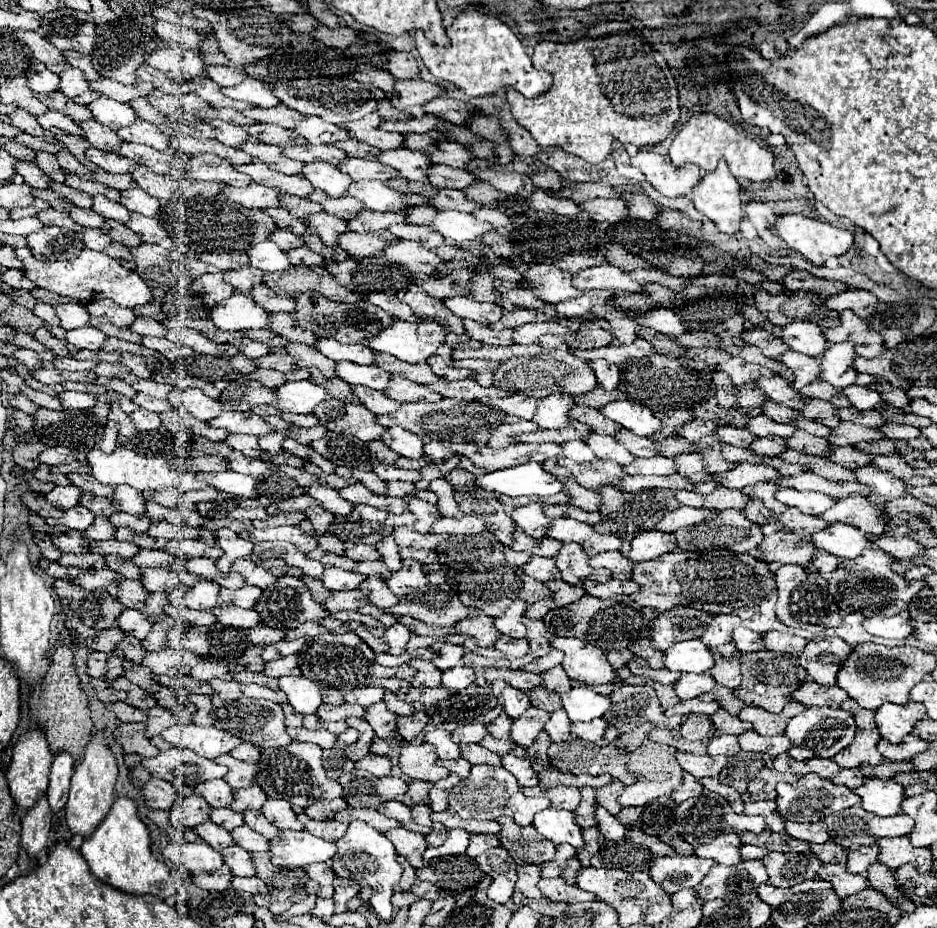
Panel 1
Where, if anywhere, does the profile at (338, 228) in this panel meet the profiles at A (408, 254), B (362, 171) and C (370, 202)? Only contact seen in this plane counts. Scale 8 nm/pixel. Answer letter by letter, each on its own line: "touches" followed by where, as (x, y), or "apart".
A: apart
B: apart
C: apart

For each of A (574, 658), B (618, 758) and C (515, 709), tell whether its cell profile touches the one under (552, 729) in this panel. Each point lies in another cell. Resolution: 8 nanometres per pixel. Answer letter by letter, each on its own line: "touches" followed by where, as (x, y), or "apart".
A: apart
B: touches (561, 741)
C: apart

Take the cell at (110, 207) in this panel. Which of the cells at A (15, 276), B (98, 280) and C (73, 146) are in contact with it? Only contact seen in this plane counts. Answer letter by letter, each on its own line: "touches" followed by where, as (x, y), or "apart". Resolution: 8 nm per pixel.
A: apart
B: apart
C: apart

